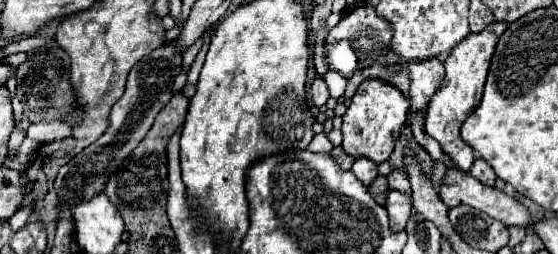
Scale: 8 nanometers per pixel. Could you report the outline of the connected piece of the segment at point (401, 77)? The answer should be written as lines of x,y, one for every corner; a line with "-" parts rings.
388,52
388,62
376,62
372,66
364,68
364,70
356,70
356,74
348,80
344,96
352,98
356,88
366,78
380,78
380,80
384,80
388,84
394,84
408,98
408,84
410,84
410,80
408,80
408,62
404,58
400,58
400,56
396,56
394,52

